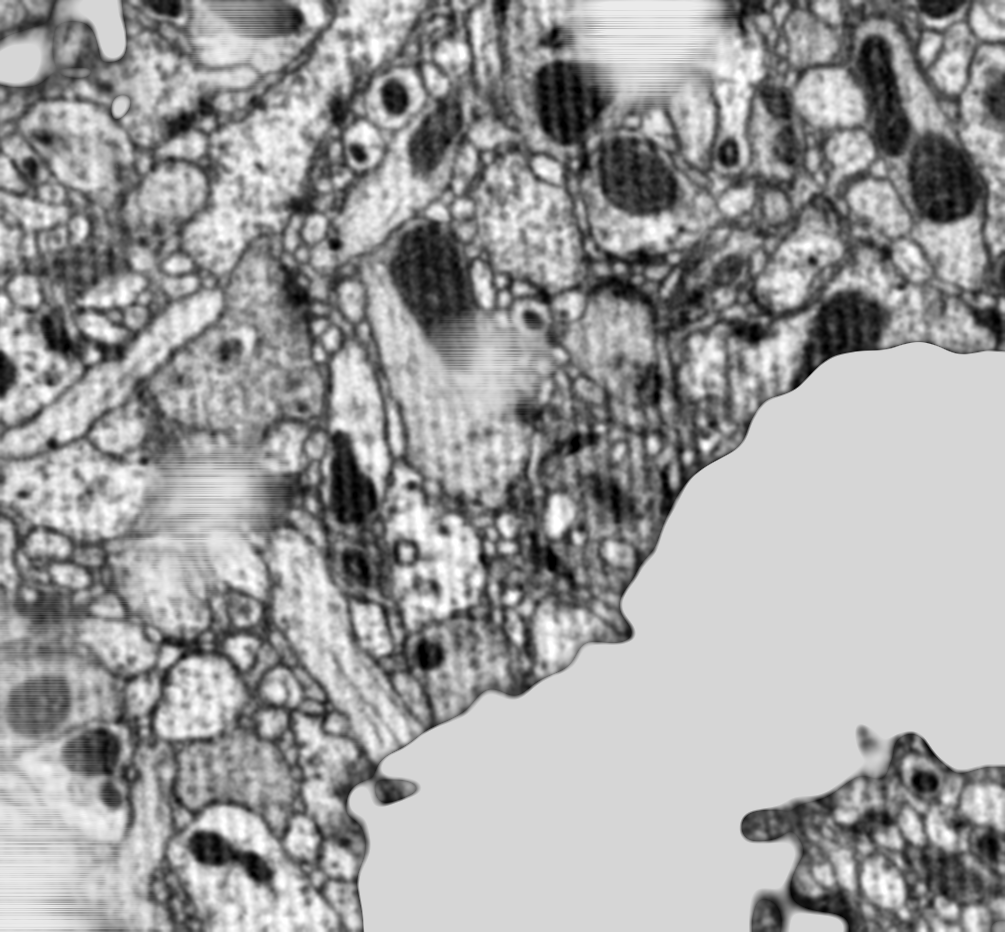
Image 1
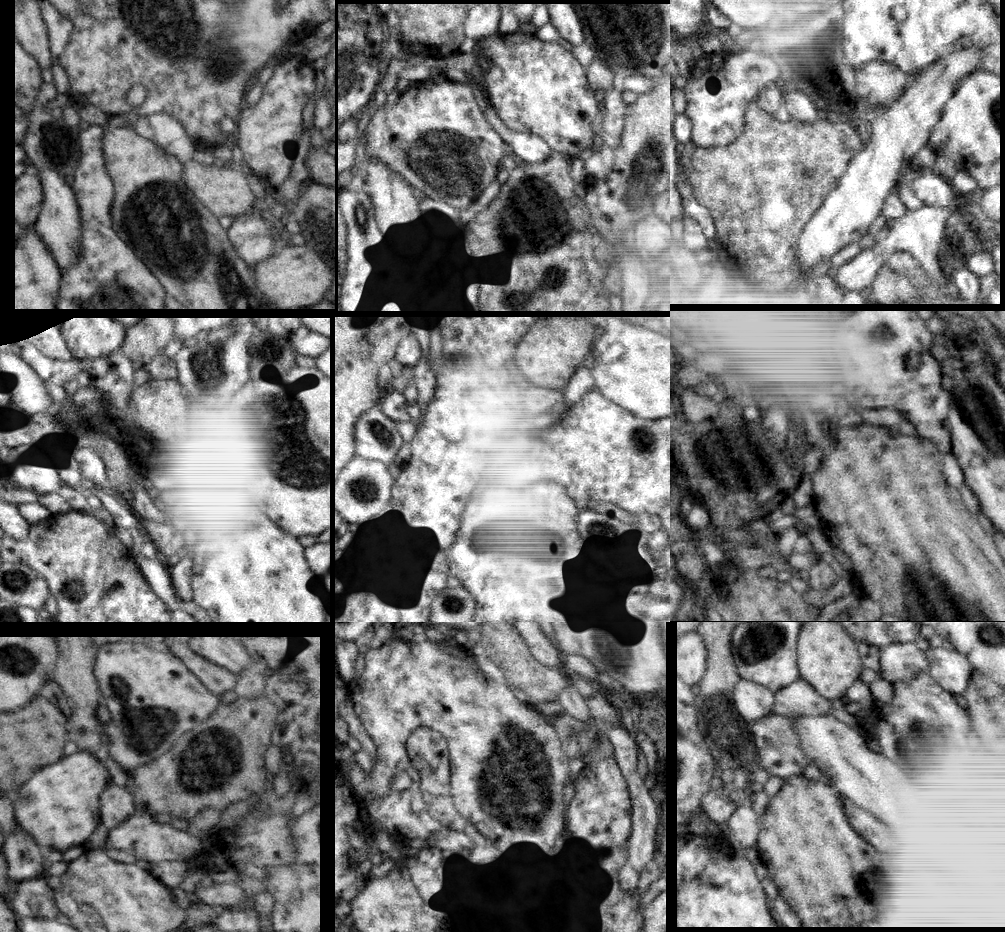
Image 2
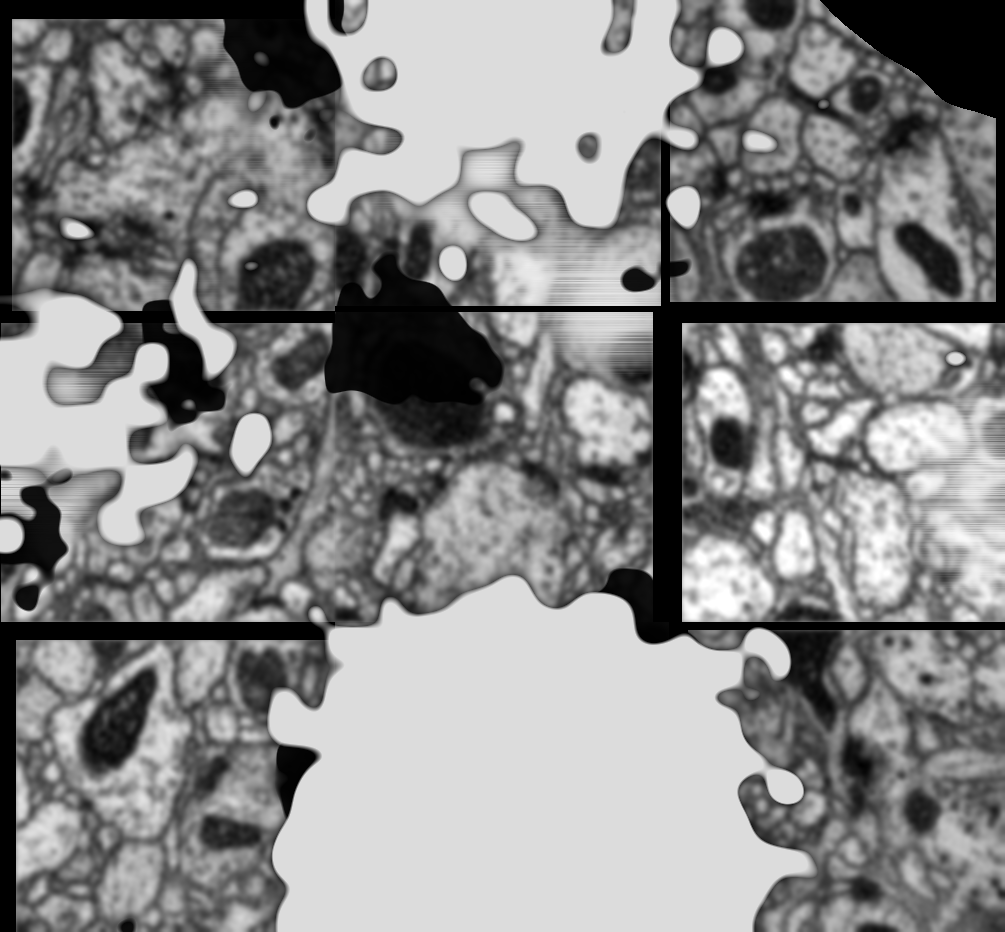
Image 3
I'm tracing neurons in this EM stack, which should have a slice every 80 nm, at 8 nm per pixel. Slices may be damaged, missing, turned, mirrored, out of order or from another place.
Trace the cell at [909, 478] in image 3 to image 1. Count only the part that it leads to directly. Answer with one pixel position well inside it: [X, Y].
[144, 696]

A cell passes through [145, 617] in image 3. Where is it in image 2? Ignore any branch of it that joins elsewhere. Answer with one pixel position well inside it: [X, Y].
[323, 166]

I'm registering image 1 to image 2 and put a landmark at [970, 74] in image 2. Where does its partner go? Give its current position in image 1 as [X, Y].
[25, 426]

